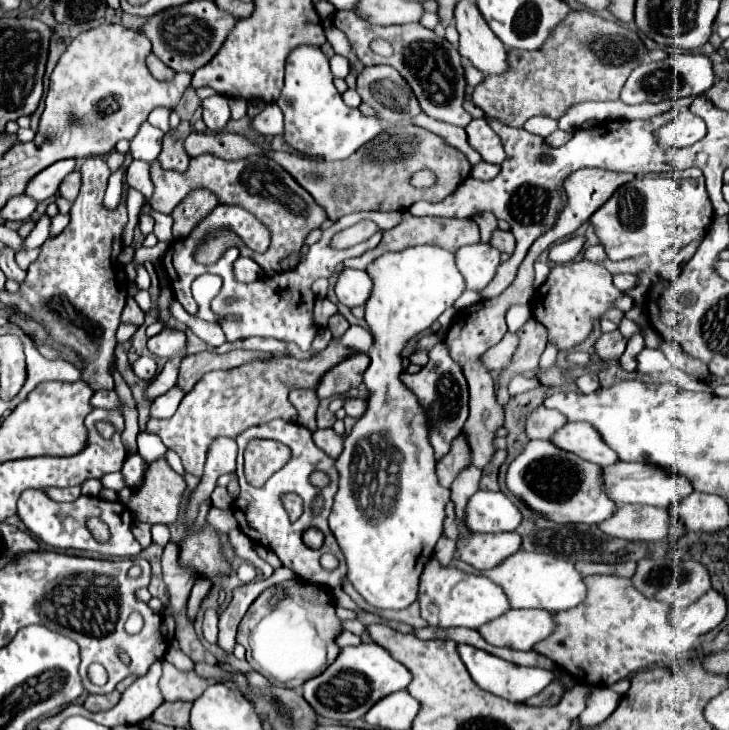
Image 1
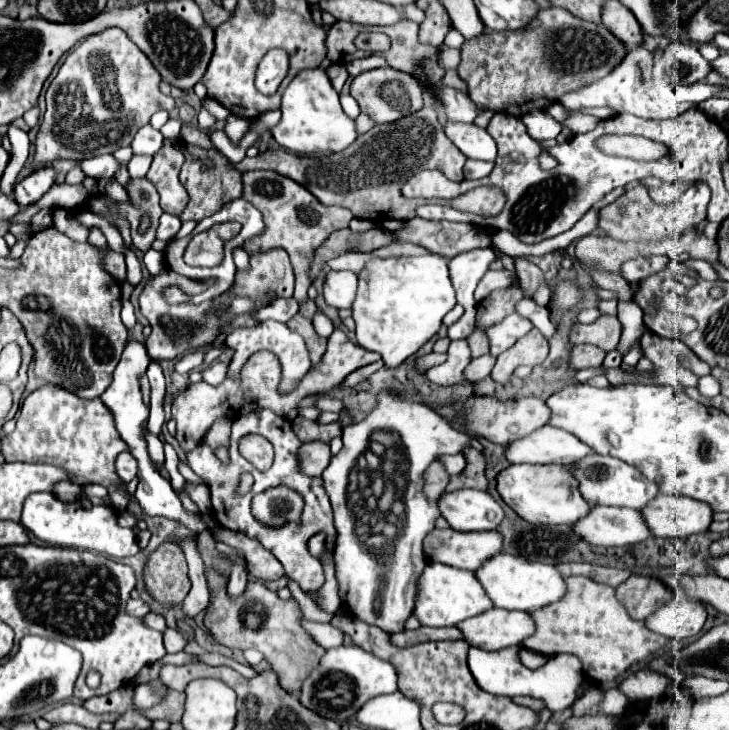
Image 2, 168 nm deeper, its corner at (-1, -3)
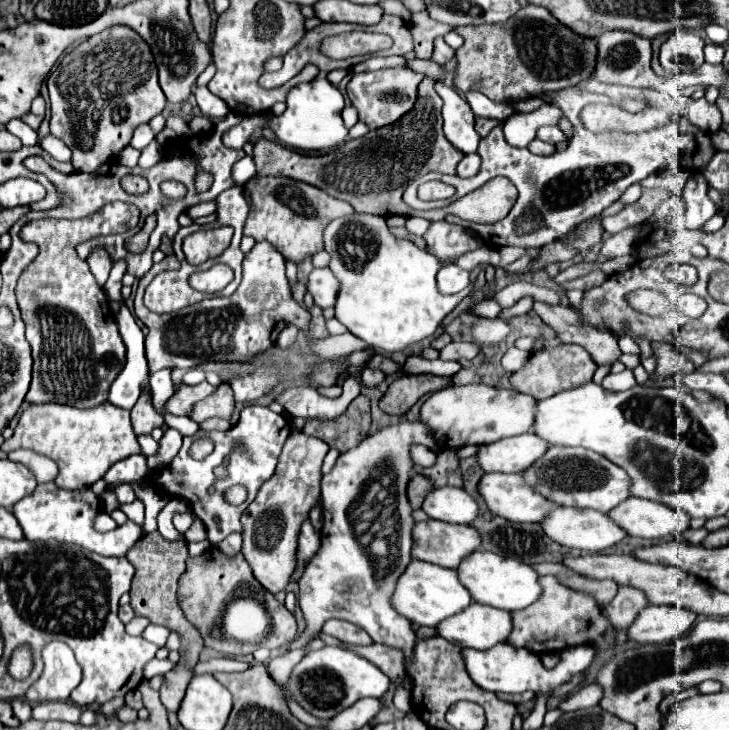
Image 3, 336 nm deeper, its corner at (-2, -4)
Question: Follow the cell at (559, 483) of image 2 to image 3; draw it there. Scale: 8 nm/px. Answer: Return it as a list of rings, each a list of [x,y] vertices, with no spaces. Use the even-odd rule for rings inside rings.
[[[483,474],[477,490],[491,512],[511,522],[539,522],[557,508],[531,492],[521,474]]]

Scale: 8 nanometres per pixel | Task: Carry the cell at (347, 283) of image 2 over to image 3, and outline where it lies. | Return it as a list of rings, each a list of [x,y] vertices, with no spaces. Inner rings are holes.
[[[317,268],[307,278],[307,292],[313,296],[315,306],[329,308],[335,304],[339,282],[335,280],[335,276],[331,276],[329,268]]]

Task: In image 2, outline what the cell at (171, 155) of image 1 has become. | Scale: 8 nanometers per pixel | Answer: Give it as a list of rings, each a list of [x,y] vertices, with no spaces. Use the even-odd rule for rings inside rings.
[[[188,144],[180,145],[180,149],[186,159],[182,165],[182,171],[180,171],[180,183],[184,185],[184,189],[190,197],[186,209],[180,215],[182,221],[200,221],[200,219],[216,213],[226,203],[226,193],[228,193],[228,203],[242,197],[240,173],[228,165],[228,159],[220,151],[215,148],[202,149]]]

